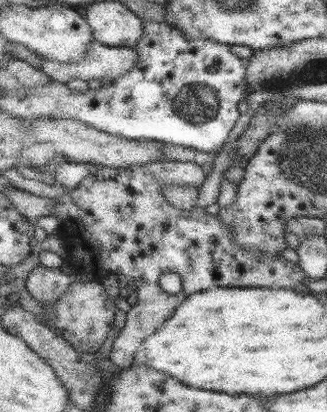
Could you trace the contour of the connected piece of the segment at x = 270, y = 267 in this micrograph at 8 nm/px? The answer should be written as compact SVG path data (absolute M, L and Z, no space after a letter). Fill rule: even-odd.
M158 160L146 165L127 168L106 168L94 175L87 175L76 188L66 190L55 198L53 217L59 222L58 235L64 240L71 260L71 275L65 283L40 283L40 277L28 277L28 289L40 303L55 303L66 295L75 283L106 281L106 277L132 277L136 286L137 300L125 314L124 326L119 329L111 344L107 358L121 369L133 366L141 345L170 319L188 297L216 286L225 288L257 288L278 286L299 292L310 292L304 279L307 273L299 263L288 262L282 256L265 256L262 252L248 251L235 242L232 229L224 225L218 215L206 213L204 207L177 209L163 196L164 186L196 186L207 181L206 173L197 163L184 161ZM165 273L182 275L184 289L182 293L168 295L162 291L159 279Z

